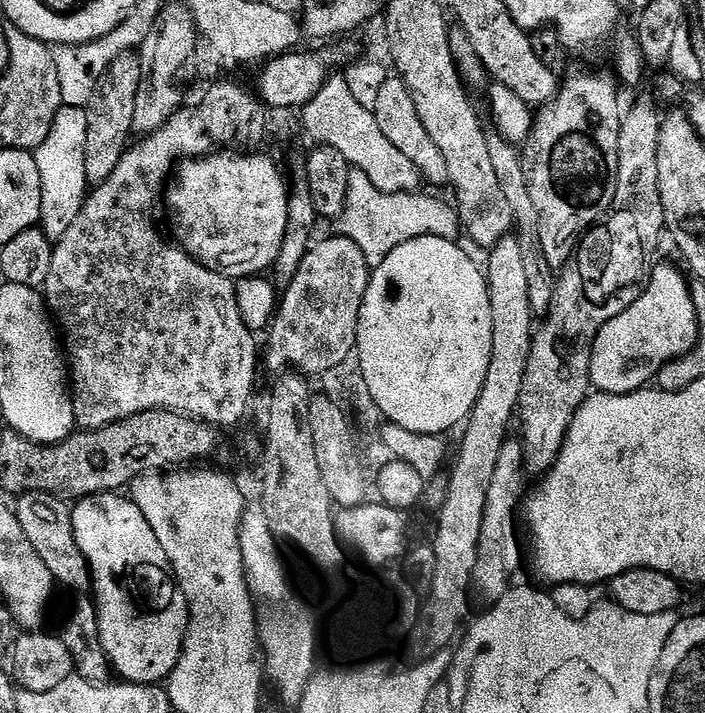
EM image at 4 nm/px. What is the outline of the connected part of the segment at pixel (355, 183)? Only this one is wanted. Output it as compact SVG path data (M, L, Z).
M353 169L346 204L342 214L332 224L335 235L350 238L362 250L369 267L372 268L380 265L403 242L413 241L416 237L438 237L457 241L462 229L455 207L424 195L422 192L386 194L378 190L366 174Z

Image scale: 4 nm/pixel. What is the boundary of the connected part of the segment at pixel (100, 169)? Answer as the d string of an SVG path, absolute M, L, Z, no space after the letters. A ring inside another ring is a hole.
M136 54L120 56L97 83L87 107L86 114L86 178L89 185L102 184L114 174L122 154L130 146L134 133L134 105L138 98L138 86L142 83L142 66Z

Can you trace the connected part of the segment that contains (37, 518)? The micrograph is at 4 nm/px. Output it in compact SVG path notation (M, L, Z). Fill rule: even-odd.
M26 492L15 503L14 511L22 530L26 530L26 538L30 538L34 550L38 550L46 566L50 566L59 587L87 593L92 587L92 571L86 562L86 554L82 554L76 541L69 505L60 497L45 492Z

